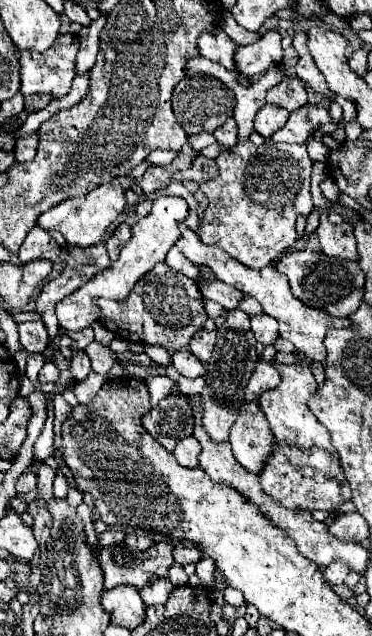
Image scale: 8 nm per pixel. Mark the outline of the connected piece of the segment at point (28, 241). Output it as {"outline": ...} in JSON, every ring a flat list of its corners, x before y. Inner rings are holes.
{"outline":[[35,225,27,233,27,237,25,237,25,241,23,241,21,249,19,249,19,259,23,263,27,263,27,261,33,261,33,259,57,261,57,257,59,257,59,245,57,245,57,241,45,229]]}

